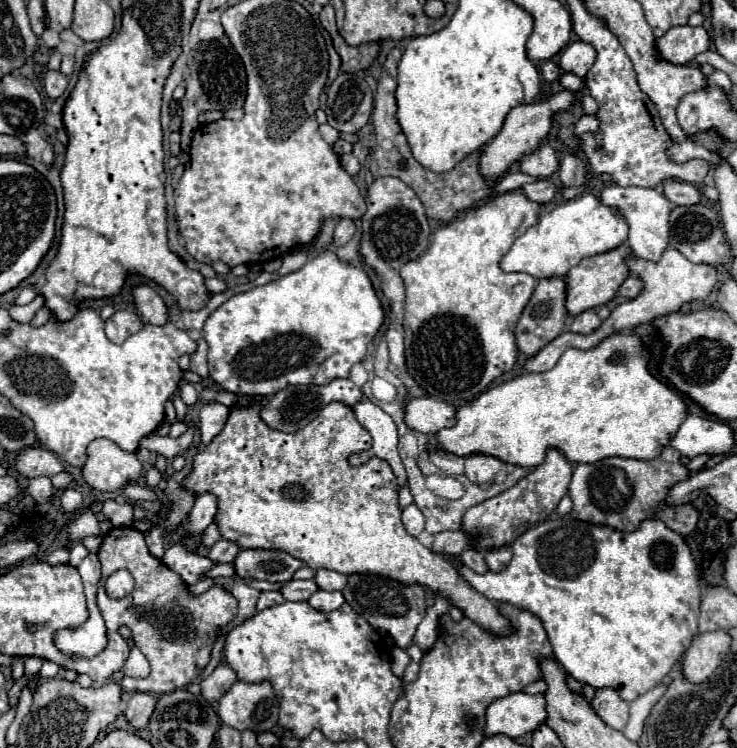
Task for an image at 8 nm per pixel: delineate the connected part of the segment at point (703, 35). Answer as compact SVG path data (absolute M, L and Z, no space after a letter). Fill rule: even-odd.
M675 26L655 40L657 58L683 66L709 48L709 34L703 26Z

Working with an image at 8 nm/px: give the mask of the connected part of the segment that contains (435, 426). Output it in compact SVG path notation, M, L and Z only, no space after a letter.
M413 398L405 406L407 428L421 434L435 434L441 428L455 424L455 408L435 398Z

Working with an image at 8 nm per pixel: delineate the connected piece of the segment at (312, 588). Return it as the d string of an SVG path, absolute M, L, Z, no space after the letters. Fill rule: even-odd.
M289 580L281 588L281 594L285 596L285 600L291 600L291 602L307 602L311 594L315 594L317 590L319 586L315 580Z

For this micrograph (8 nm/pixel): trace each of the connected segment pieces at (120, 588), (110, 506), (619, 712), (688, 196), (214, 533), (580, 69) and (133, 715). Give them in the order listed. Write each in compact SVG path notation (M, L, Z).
M117 570L113 572L107 582L105 582L105 592L109 598L123 598L127 594L131 594L135 588L135 580L127 570Z
M107 500L103 504L103 510L101 510L107 520L119 528L119 526L131 526L133 524L133 506L131 504L117 504L115 500Z
M613 688L597 690L595 698L591 700L591 706L607 726L619 732L625 730L629 720L629 702L621 700Z
M677 180L663 182L663 196L677 206L689 206L699 202L699 190L693 184L677 182Z
M209 524L207 530L205 530L203 536L201 536L201 546L203 546L203 548L211 548L217 540L221 540L221 534L219 534L219 530L217 530L215 524Z
M571 42L561 52L561 58L559 58L561 70L571 72L579 78L585 78L585 74L593 62L595 62L595 48L591 48L591 44L583 44L583 42Z
M133 694L127 702L125 718L131 722L133 728L147 728L147 720L155 708L155 698L151 694Z

